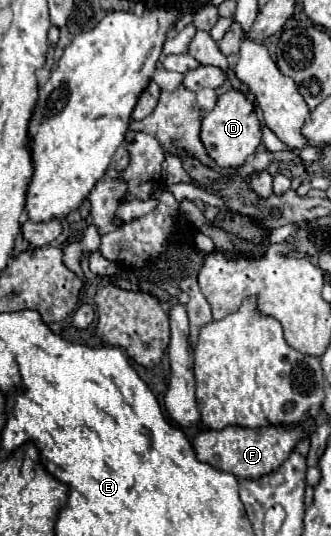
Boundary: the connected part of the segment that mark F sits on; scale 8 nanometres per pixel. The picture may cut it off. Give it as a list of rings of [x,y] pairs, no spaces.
[[[311,419],[301,427],[261,427],[261,429],[243,429],[243,427],[225,427],[221,431],[201,431],[193,439],[193,449],[199,461],[213,465],[215,469],[233,473],[237,479],[259,479],[275,471],[295,449],[295,445],[307,435]]]

